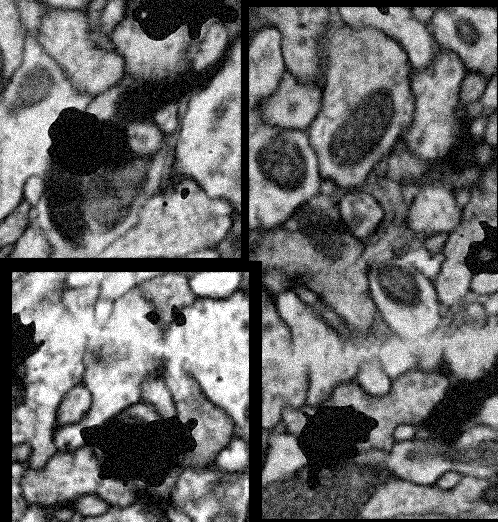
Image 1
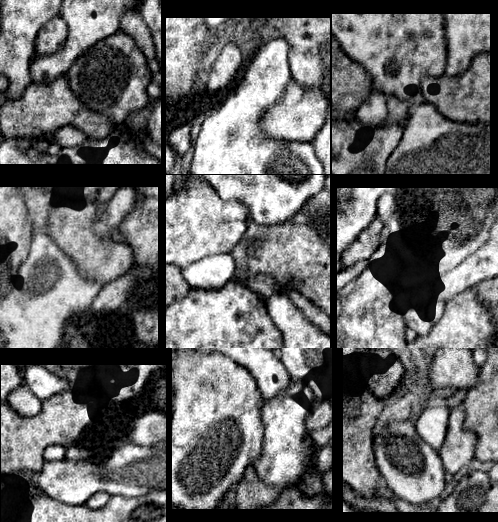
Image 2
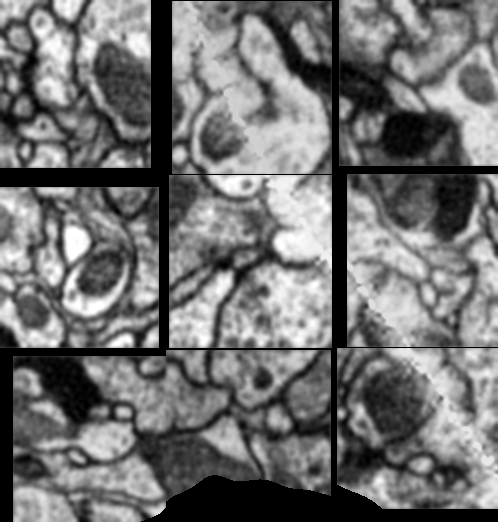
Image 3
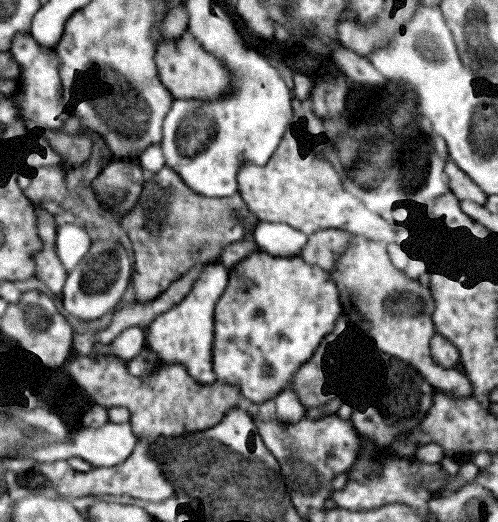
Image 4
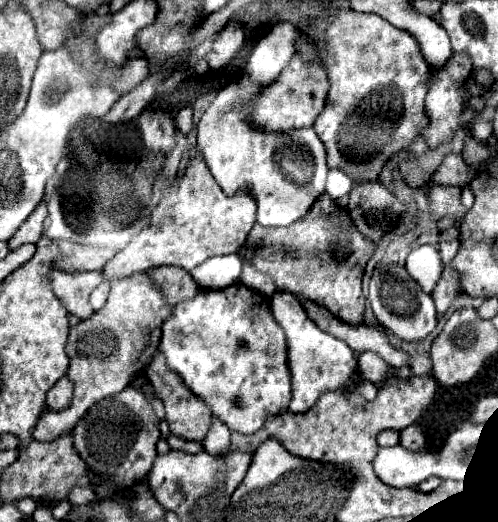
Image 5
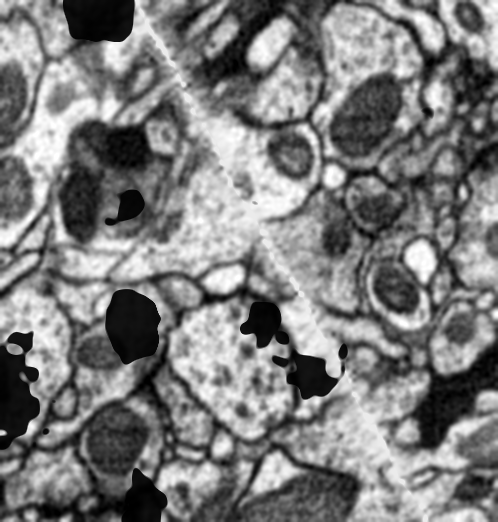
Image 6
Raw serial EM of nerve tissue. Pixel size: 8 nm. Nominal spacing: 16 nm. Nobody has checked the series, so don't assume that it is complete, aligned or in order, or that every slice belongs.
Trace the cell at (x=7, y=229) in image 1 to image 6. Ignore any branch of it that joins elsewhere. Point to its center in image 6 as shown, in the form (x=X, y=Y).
(x=34, y=241)

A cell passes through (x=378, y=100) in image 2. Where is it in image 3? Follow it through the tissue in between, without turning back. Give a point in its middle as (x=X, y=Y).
(x=278, y=424)

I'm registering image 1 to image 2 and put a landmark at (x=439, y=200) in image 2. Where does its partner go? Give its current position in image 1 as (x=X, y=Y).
(x=86, y=183)

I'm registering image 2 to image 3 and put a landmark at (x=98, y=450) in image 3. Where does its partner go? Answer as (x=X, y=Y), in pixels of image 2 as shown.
(x=78, y=492)

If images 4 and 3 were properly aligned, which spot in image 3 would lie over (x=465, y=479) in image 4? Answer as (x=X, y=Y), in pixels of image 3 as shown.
(x=452, y=494)

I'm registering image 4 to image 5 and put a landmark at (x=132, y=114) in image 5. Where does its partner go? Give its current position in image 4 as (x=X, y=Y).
(x=353, y=76)

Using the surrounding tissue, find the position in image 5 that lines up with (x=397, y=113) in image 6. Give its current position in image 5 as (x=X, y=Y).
(x=401, y=121)

